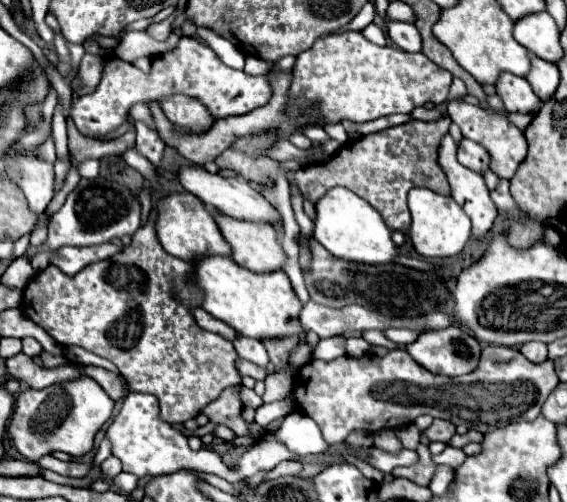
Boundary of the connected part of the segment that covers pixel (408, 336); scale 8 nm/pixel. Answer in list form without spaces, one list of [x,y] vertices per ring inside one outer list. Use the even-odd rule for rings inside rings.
[[[389,328],[389,330],[385,330],[383,334],[385,334],[389,340],[393,340],[395,344],[399,344],[399,346],[407,346],[407,344],[411,344],[421,332],[427,332],[427,330],[433,330],[433,328],[421,328],[419,332],[417,332],[417,330],[407,330],[407,328]]]

